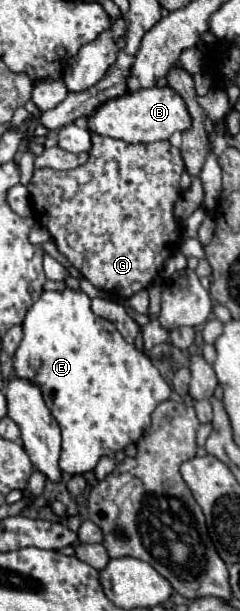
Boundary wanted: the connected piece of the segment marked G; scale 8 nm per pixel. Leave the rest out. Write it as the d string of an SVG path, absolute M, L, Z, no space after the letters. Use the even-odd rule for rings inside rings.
M91 135L93 147L89 161L71 171L35 169L29 187L35 207L35 219L49 229L57 249L91 281L97 289L129 299L141 289L147 289L159 275L167 257L179 251L181 227L173 215L173 205L181 193L179 177L185 171L179 149L169 141L159 143L125 143L103 135Z

